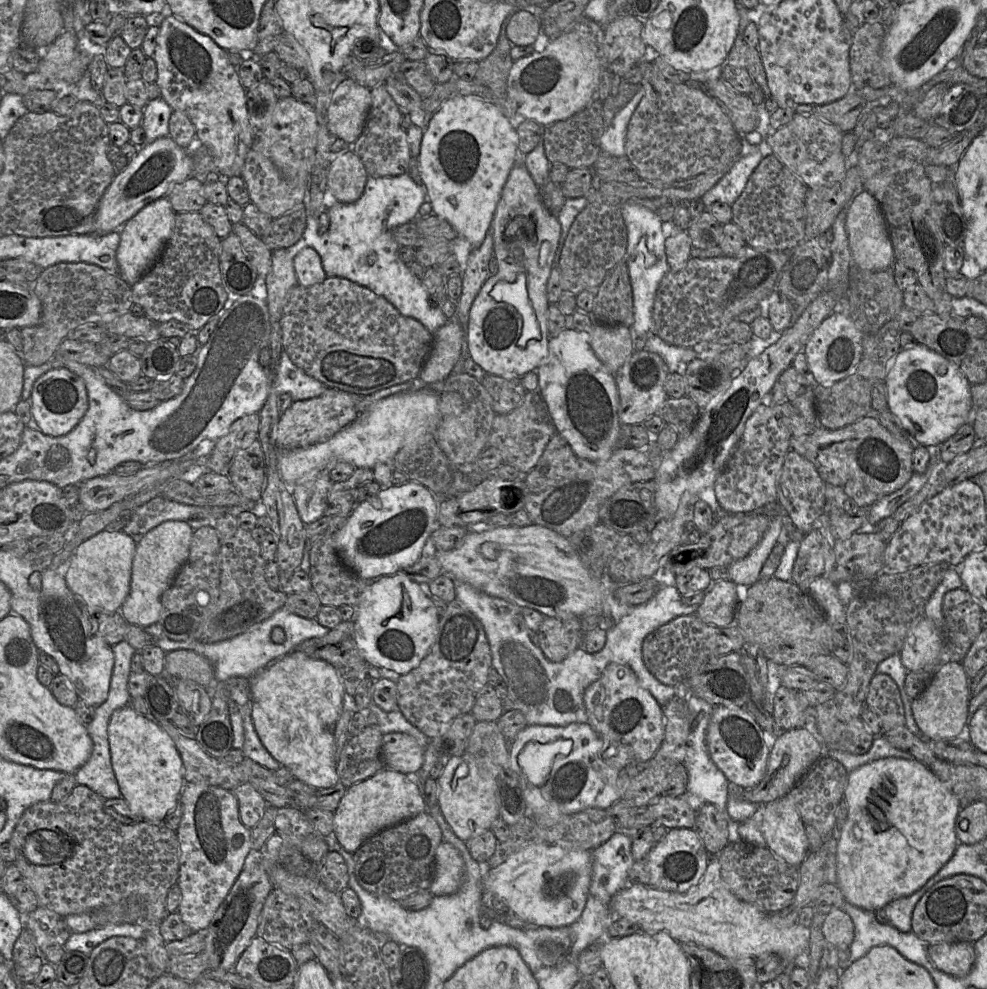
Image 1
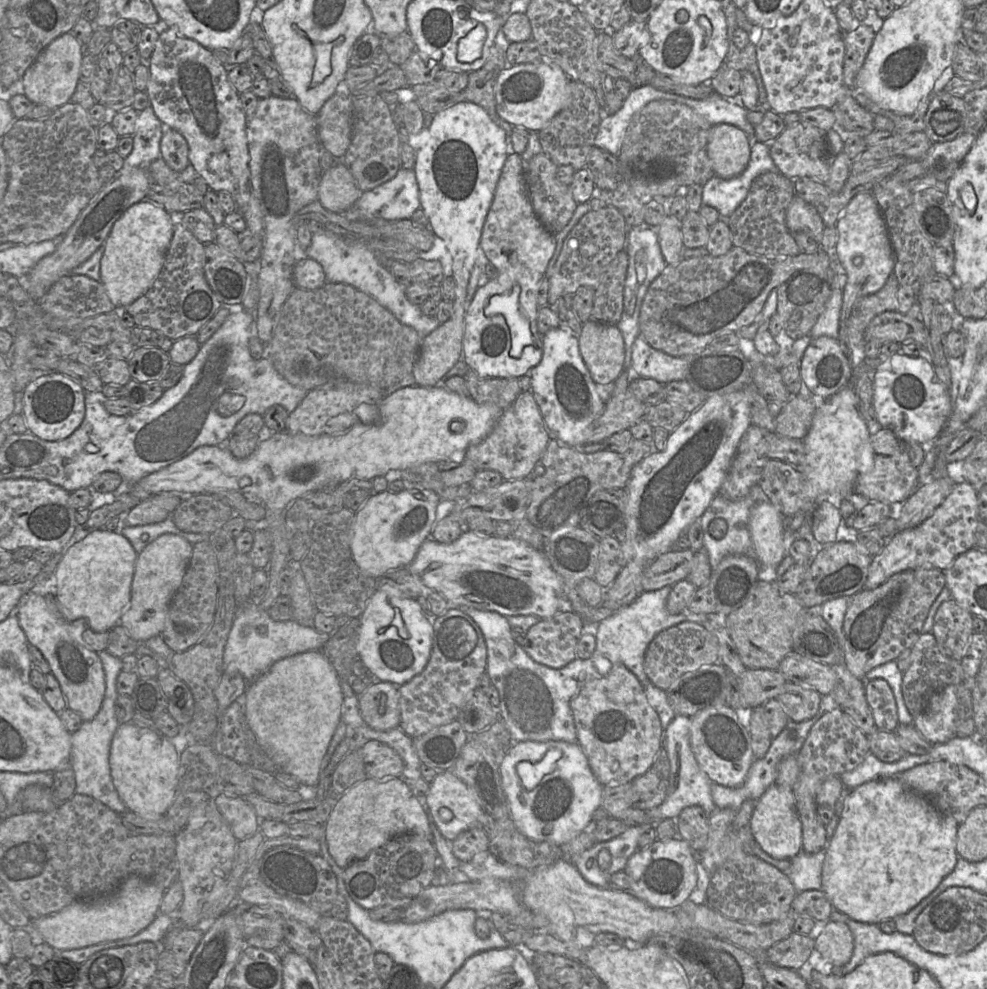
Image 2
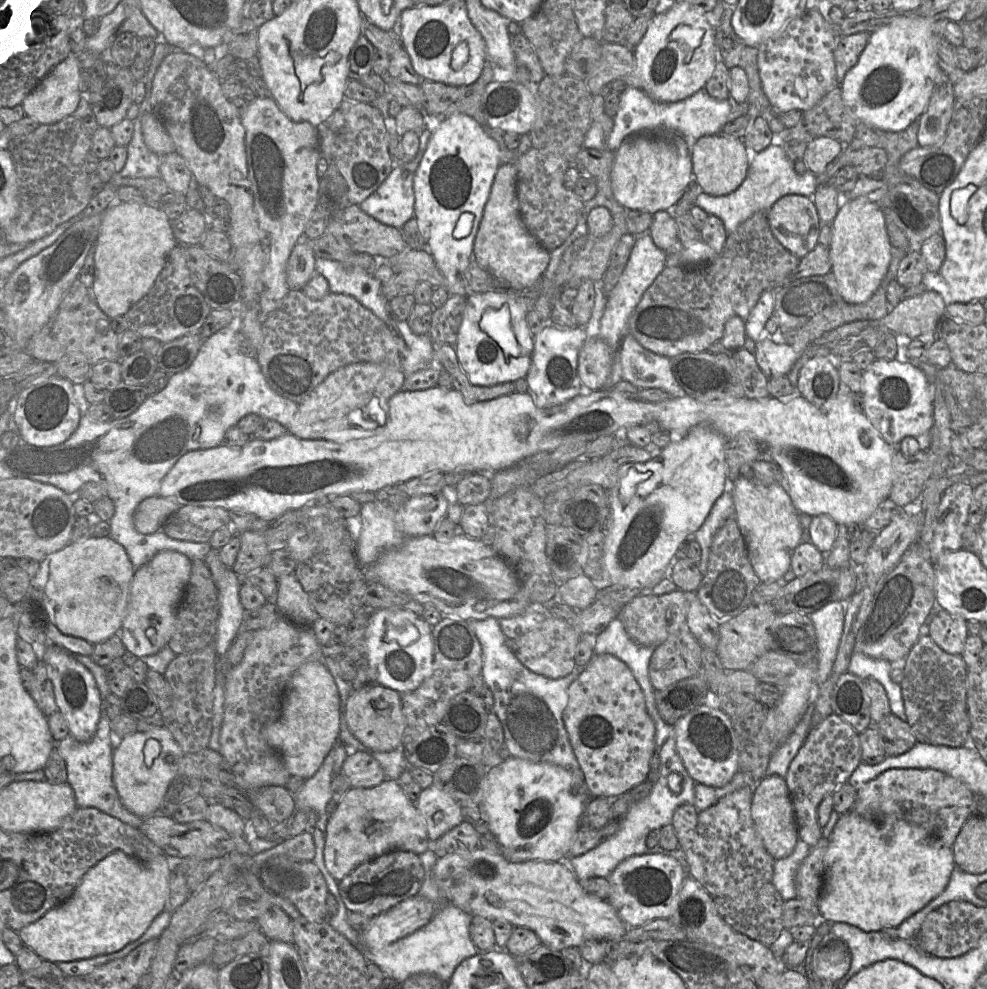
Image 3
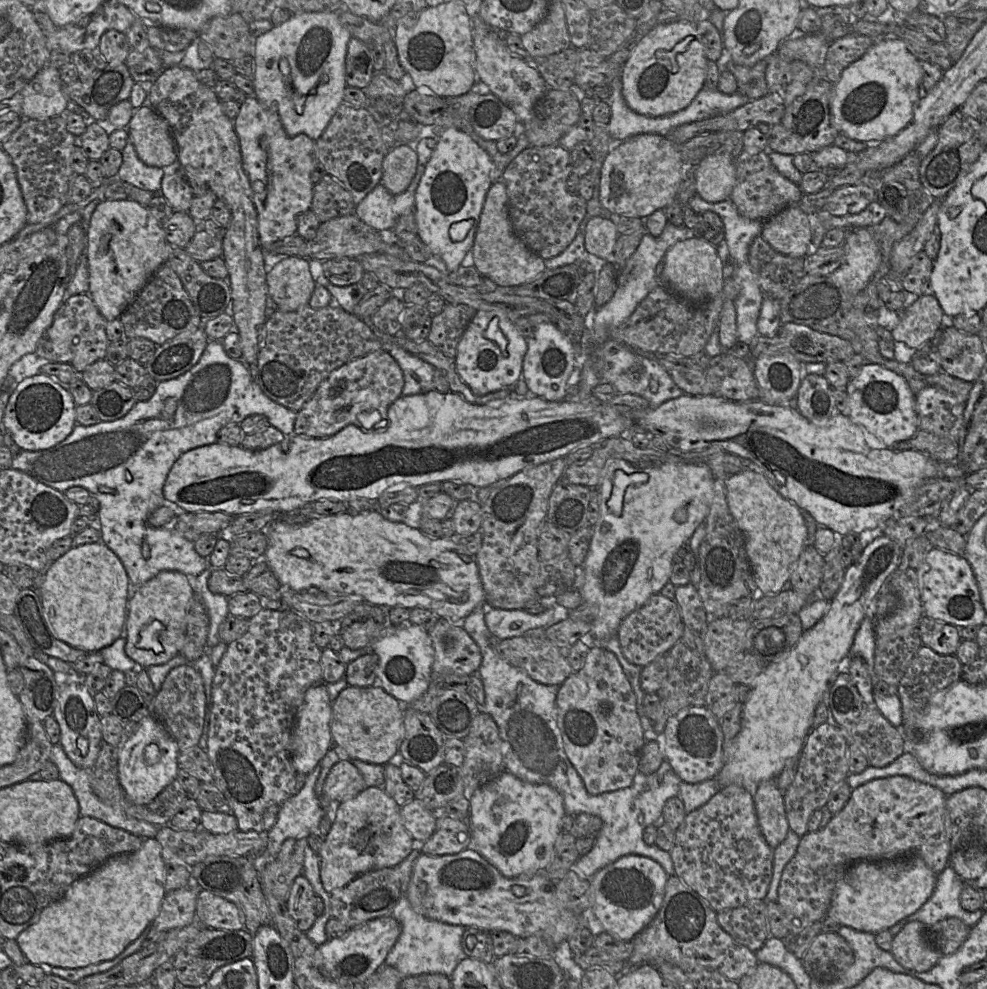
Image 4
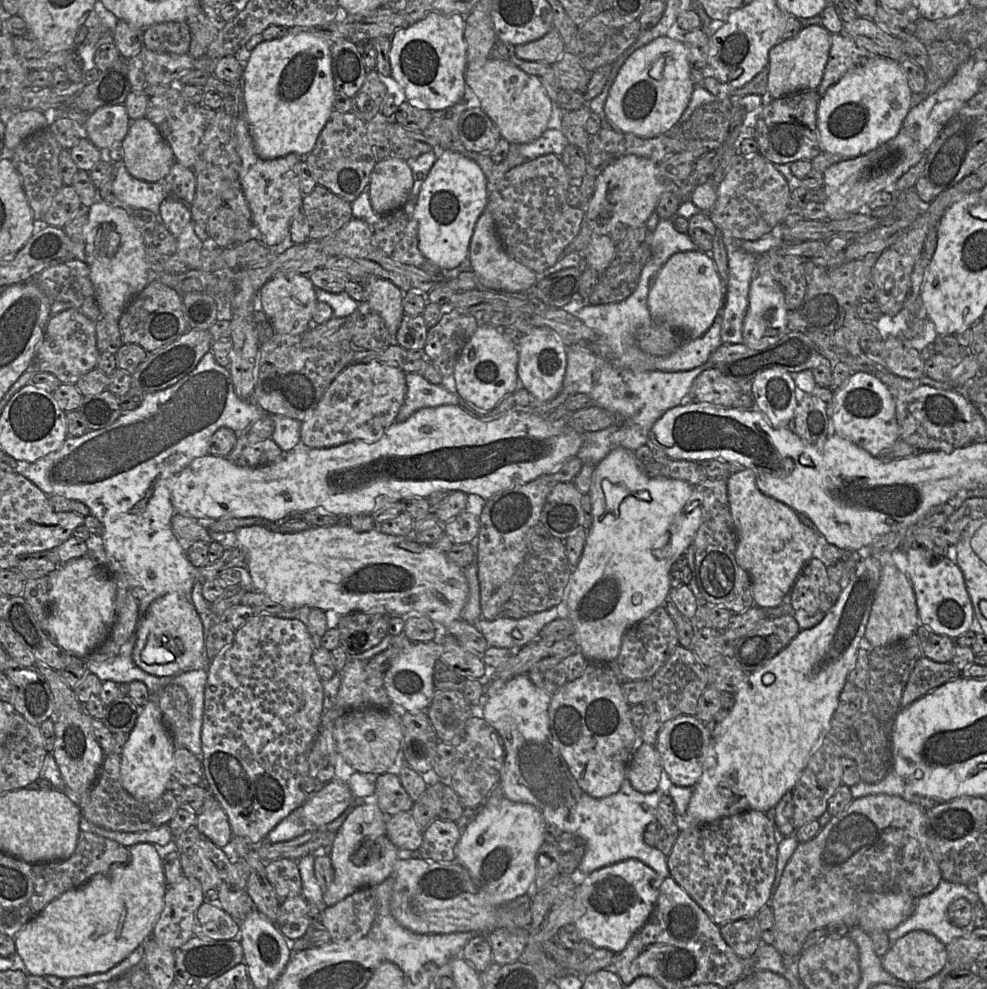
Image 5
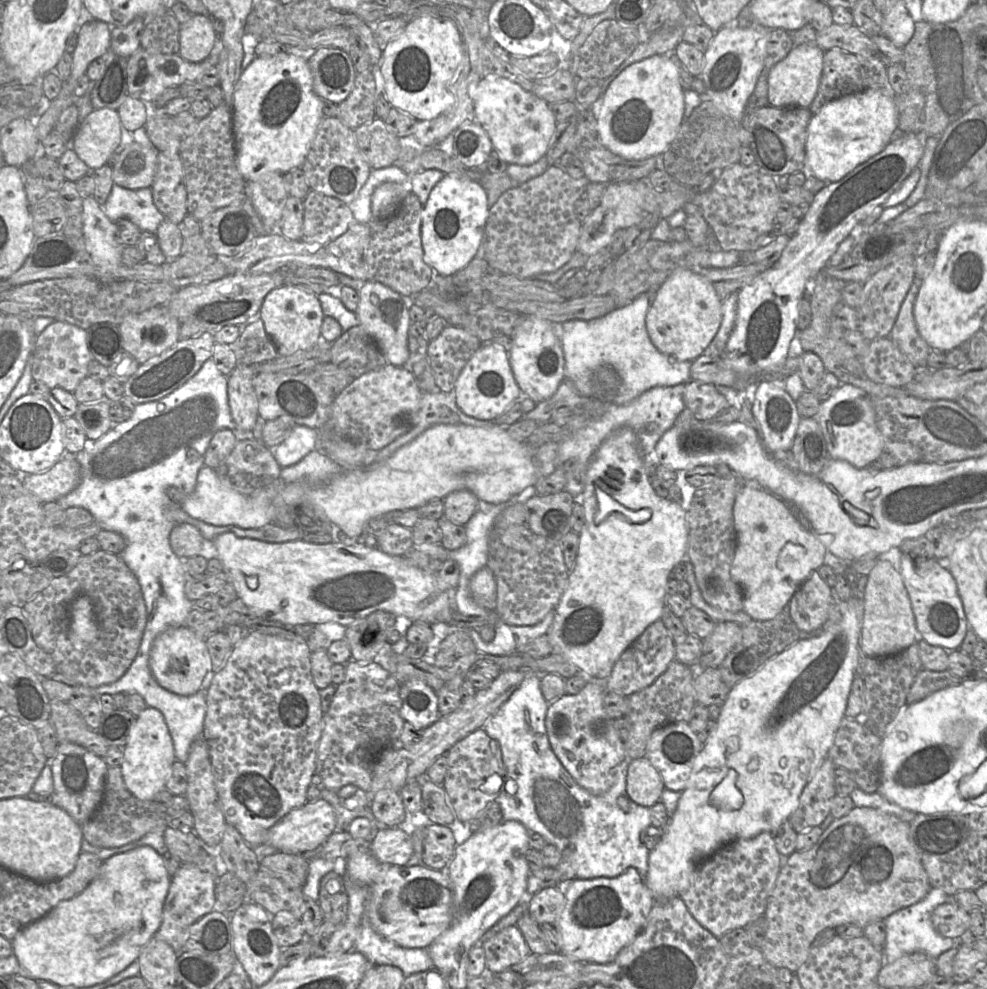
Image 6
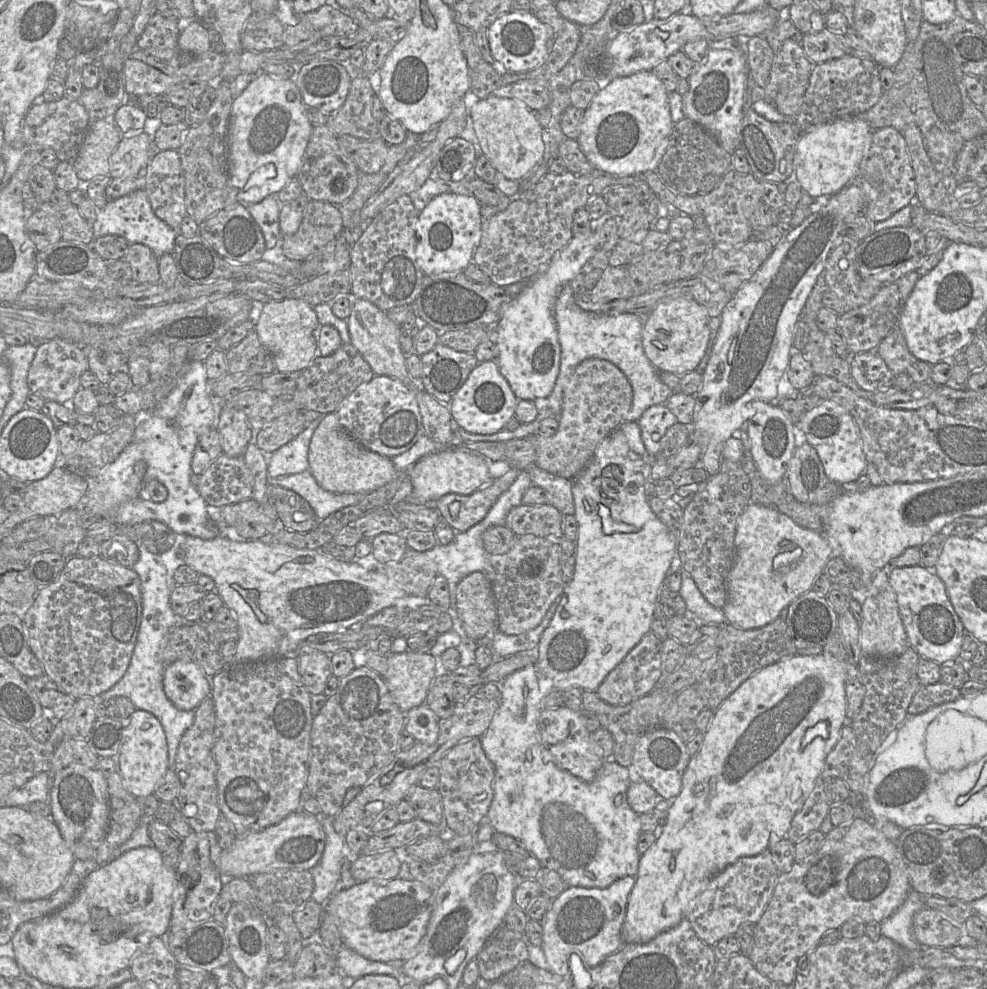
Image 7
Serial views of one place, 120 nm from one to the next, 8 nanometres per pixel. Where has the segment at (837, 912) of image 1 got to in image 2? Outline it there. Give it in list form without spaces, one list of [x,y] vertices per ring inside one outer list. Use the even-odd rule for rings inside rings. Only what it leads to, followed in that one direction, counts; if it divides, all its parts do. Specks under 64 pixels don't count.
[[[827,921],[815,939],[815,950],[833,965],[845,965],[853,952],[853,935],[846,923]]]

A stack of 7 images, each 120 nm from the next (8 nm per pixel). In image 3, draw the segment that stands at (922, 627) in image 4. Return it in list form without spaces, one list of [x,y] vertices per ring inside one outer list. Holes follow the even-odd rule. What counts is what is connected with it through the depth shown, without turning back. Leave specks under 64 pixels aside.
[[[939,609],[929,624],[928,635],[945,652],[961,655],[969,635],[967,620]]]

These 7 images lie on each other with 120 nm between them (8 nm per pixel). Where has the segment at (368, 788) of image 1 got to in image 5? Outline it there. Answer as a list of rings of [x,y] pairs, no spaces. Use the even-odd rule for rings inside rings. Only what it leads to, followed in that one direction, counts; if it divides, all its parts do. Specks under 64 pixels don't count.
[[[375,801],[356,806],[336,832],[329,854],[334,869],[334,879],[323,893],[326,906],[332,906],[359,889],[374,888],[393,874],[399,859],[398,848],[386,832],[386,815]]]

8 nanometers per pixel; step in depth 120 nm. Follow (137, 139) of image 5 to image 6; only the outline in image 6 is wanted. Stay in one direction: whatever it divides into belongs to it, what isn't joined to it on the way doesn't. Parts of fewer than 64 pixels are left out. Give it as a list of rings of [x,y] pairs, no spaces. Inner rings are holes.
[[[136,141],[128,144],[112,158],[112,180],[114,184],[138,190],[150,188],[157,169],[159,151],[152,145],[145,147]]]

